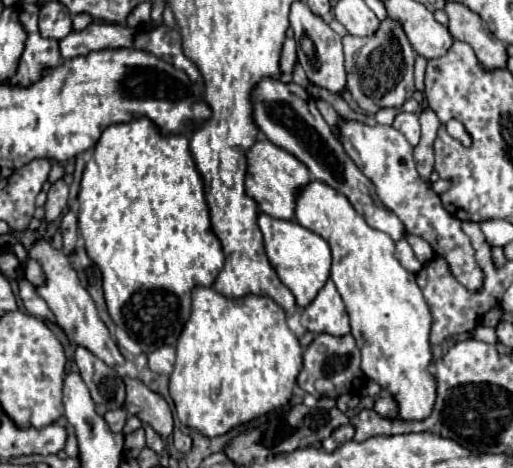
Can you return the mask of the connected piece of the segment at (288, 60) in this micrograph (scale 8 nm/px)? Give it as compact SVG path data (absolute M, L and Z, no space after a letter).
M286 38L280 52L280 70L292 72L294 64L296 64L296 42L292 38Z

